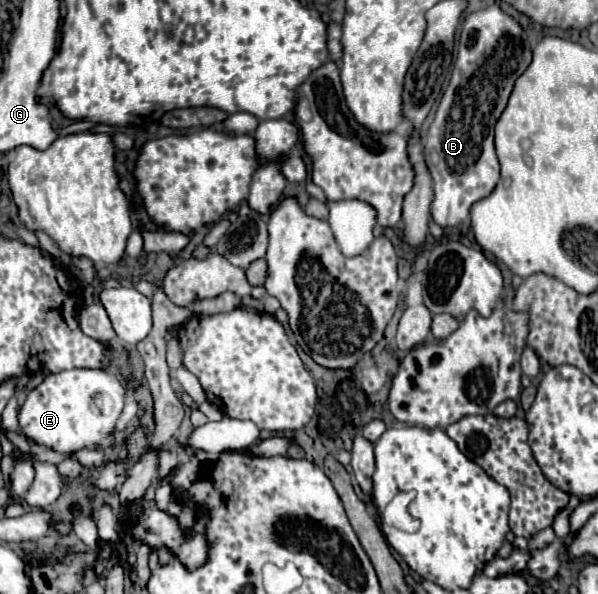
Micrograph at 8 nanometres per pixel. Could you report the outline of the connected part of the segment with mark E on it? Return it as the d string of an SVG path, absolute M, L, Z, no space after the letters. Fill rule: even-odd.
M73 368L61 370L57 374L47 374L39 386L29 390L23 406L17 412L17 418L21 434L25 438L67 456L83 448L93 450L113 448L115 424L121 416L123 406L125 406L125 388L113 374L101 368ZM95 394L111 398L111 404L105 404L99 416L89 406Z

